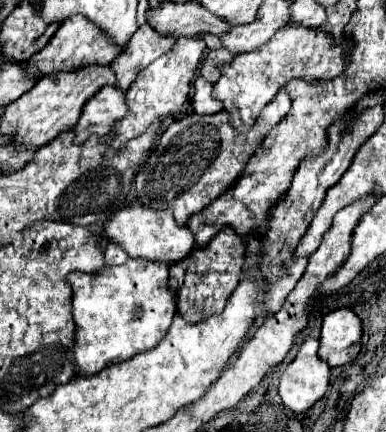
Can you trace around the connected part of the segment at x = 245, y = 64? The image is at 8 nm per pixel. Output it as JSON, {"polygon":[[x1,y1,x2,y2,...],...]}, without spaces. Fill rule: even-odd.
{"polygon":[[287,25,279,29,265,45,251,53,239,53,235,59,221,67,221,77,213,85,215,97,223,101,223,109,231,113,231,123,237,131,245,133,263,107,275,97,275,93,285,87,287,81,299,79,333,79,341,75,347,67,347,43,335,43,333,37,319,29,309,29,303,25]]}

